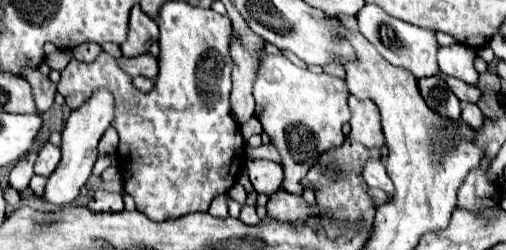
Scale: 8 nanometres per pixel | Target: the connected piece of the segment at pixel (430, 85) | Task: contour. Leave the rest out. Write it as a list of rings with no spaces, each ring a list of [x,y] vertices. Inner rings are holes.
[[[439,75],[419,79],[419,91],[421,91],[421,97],[425,99],[425,103],[427,103],[435,113],[439,113],[441,117],[447,117],[447,119],[451,119],[451,121],[459,121],[459,117],[461,117],[459,99],[457,99],[455,93],[443,83],[443,79],[439,79]]]

